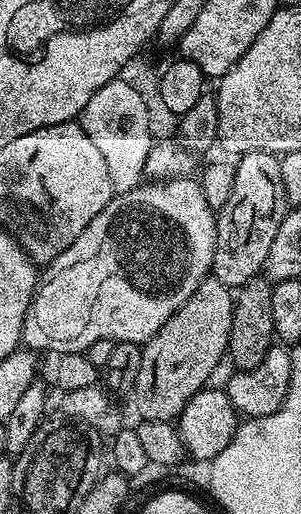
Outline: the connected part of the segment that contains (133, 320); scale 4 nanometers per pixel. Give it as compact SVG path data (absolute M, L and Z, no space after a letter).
M174 177L166 181L141 183L137 189L113 196L112 201L106 203L106 207L102 207L102 211L98 211L94 219L90 219L86 231L82 231L82 235L78 235L78 239L74 239L70 247L66 247L52 260L52 274L45 281L43 278L32 298L32 306L28 309L28 318L24 321L23 344L32 351L53 349L53 354L59 355L85 352L90 343L98 343L98 339L137 343L149 341L158 331L158 327L162 327L162 323L166 323L166 319L170 319L170 315L174 315L174 311L178 311L178 307L182 307L182 303L186 303L186 299L190 299L190 295L194 295L196 288L209 276L216 250L216 219L217 214L206 203L206 195L202 195L199 180L192 177Z

